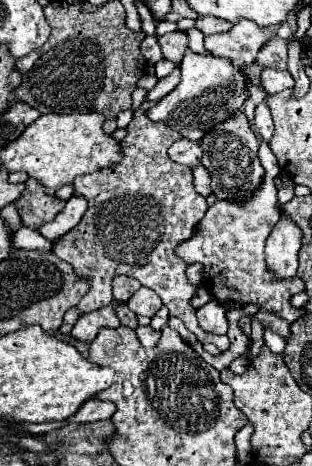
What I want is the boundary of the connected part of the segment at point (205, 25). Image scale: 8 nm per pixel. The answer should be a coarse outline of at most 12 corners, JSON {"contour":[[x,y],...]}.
{"contour":[[203,16],[195,28],[207,34],[227,32],[233,24],[221,18]]}

